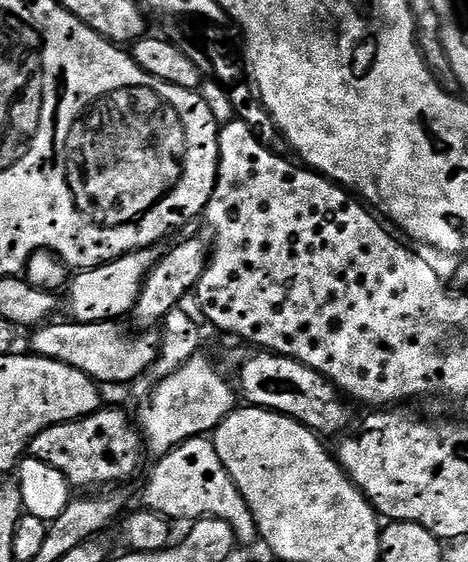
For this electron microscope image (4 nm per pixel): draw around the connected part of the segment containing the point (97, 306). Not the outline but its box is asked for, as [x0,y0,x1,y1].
[66,246,161,324]

